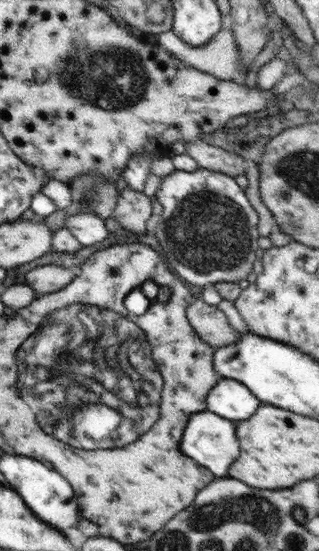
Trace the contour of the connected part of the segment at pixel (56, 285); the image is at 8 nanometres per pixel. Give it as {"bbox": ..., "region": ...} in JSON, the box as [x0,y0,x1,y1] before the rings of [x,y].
{"bbox":[23,265,73,297],"region":[[[43,265],[25,273],[23,284],[31,287],[37,297],[57,291],[65,287],[73,279],[73,273],[69,269],[65,269],[65,267]]]}

